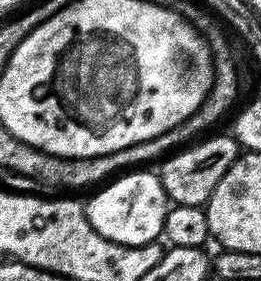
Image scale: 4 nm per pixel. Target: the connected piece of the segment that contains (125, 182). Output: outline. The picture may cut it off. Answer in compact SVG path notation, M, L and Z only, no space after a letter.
M136 168L131 172L121 173L119 176L113 177L107 184L101 185L95 191L96 194L92 199L87 199L86 209L90 224L99 232L102 237L111 242L117 242L123 246L151 246L164 233L164 221L166 220L166 212L170 205L168 194L162 188L159 173L152 174L148 168Z

